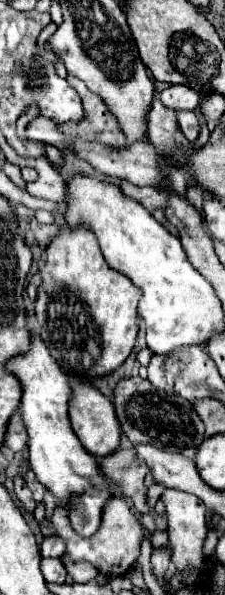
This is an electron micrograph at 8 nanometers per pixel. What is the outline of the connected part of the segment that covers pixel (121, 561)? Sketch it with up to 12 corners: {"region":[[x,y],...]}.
{"region":[[124,497],[104,505],[102,525],[82,539],[56,507],[50,523],[66,555],[124,577],[136,563],[144,527]]}

